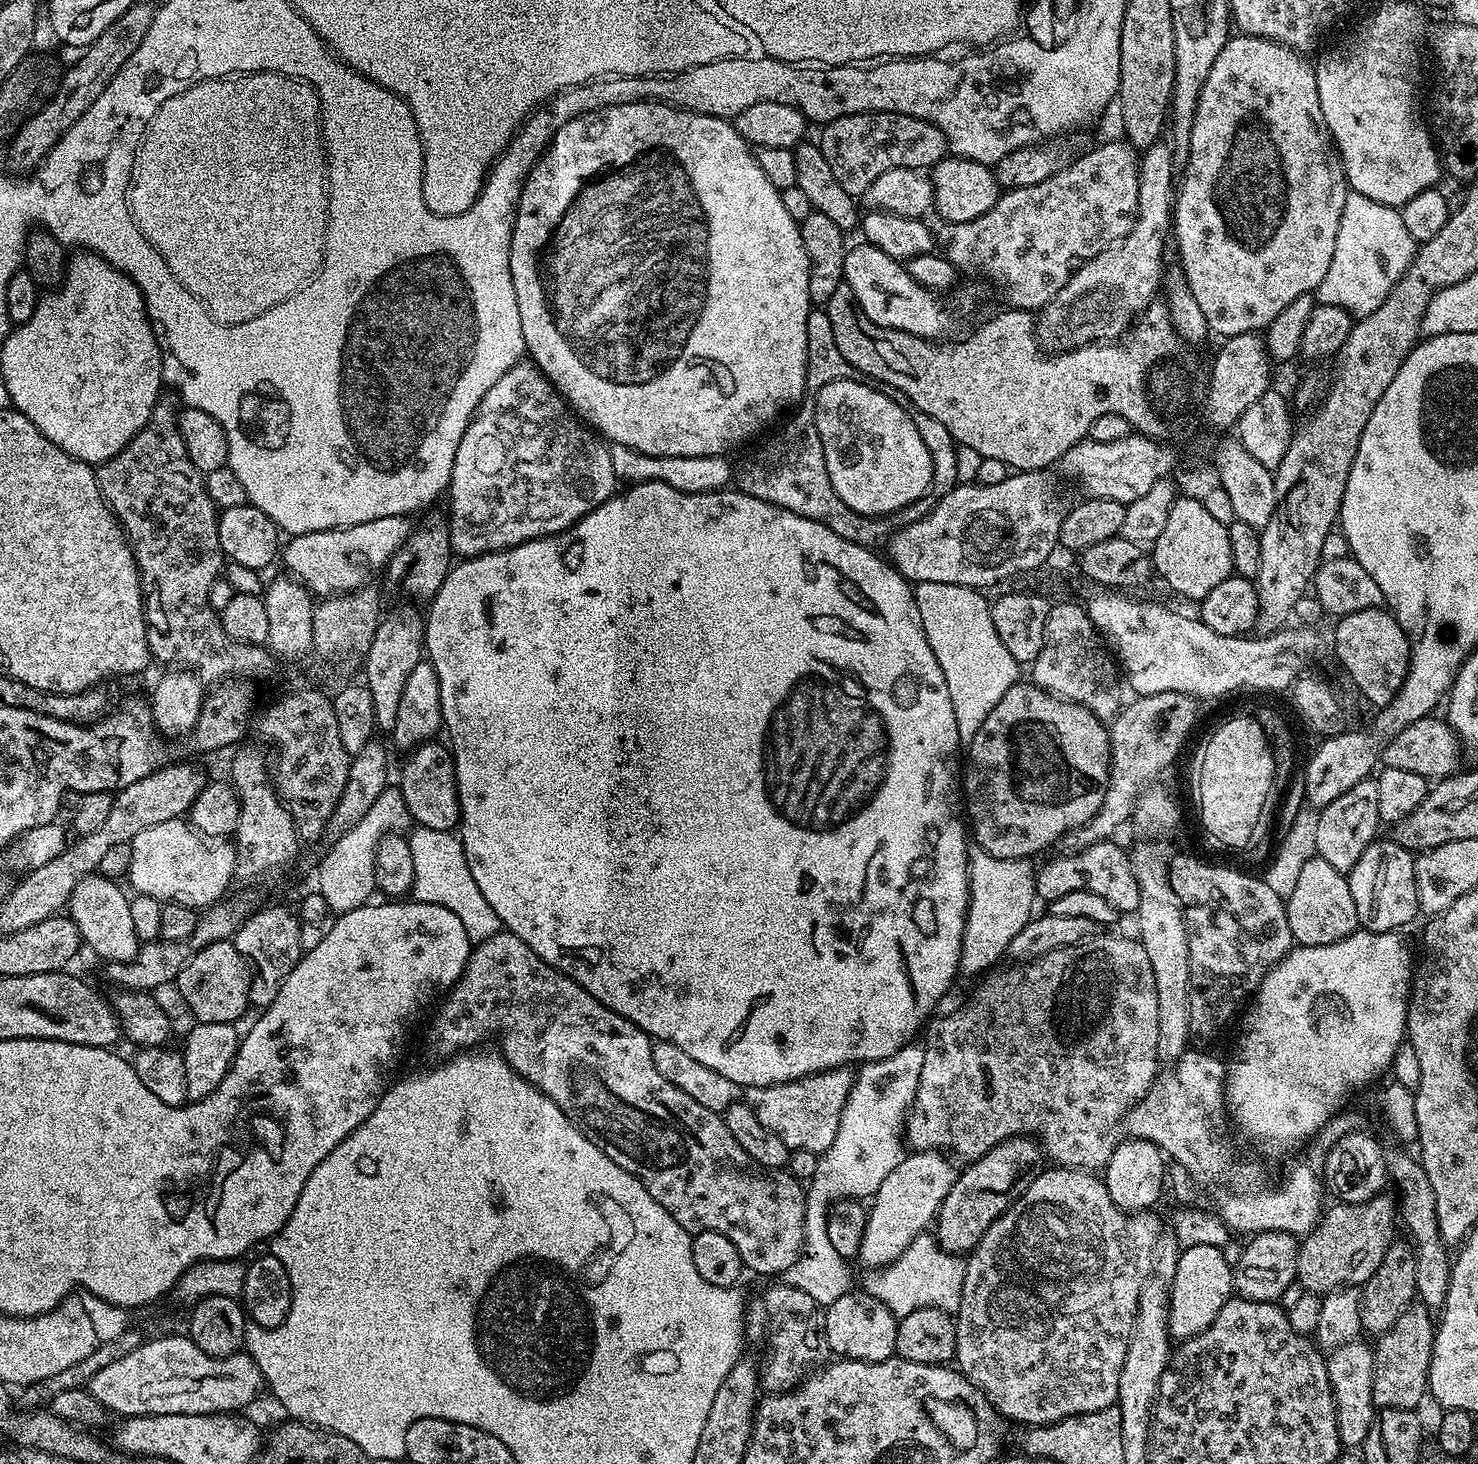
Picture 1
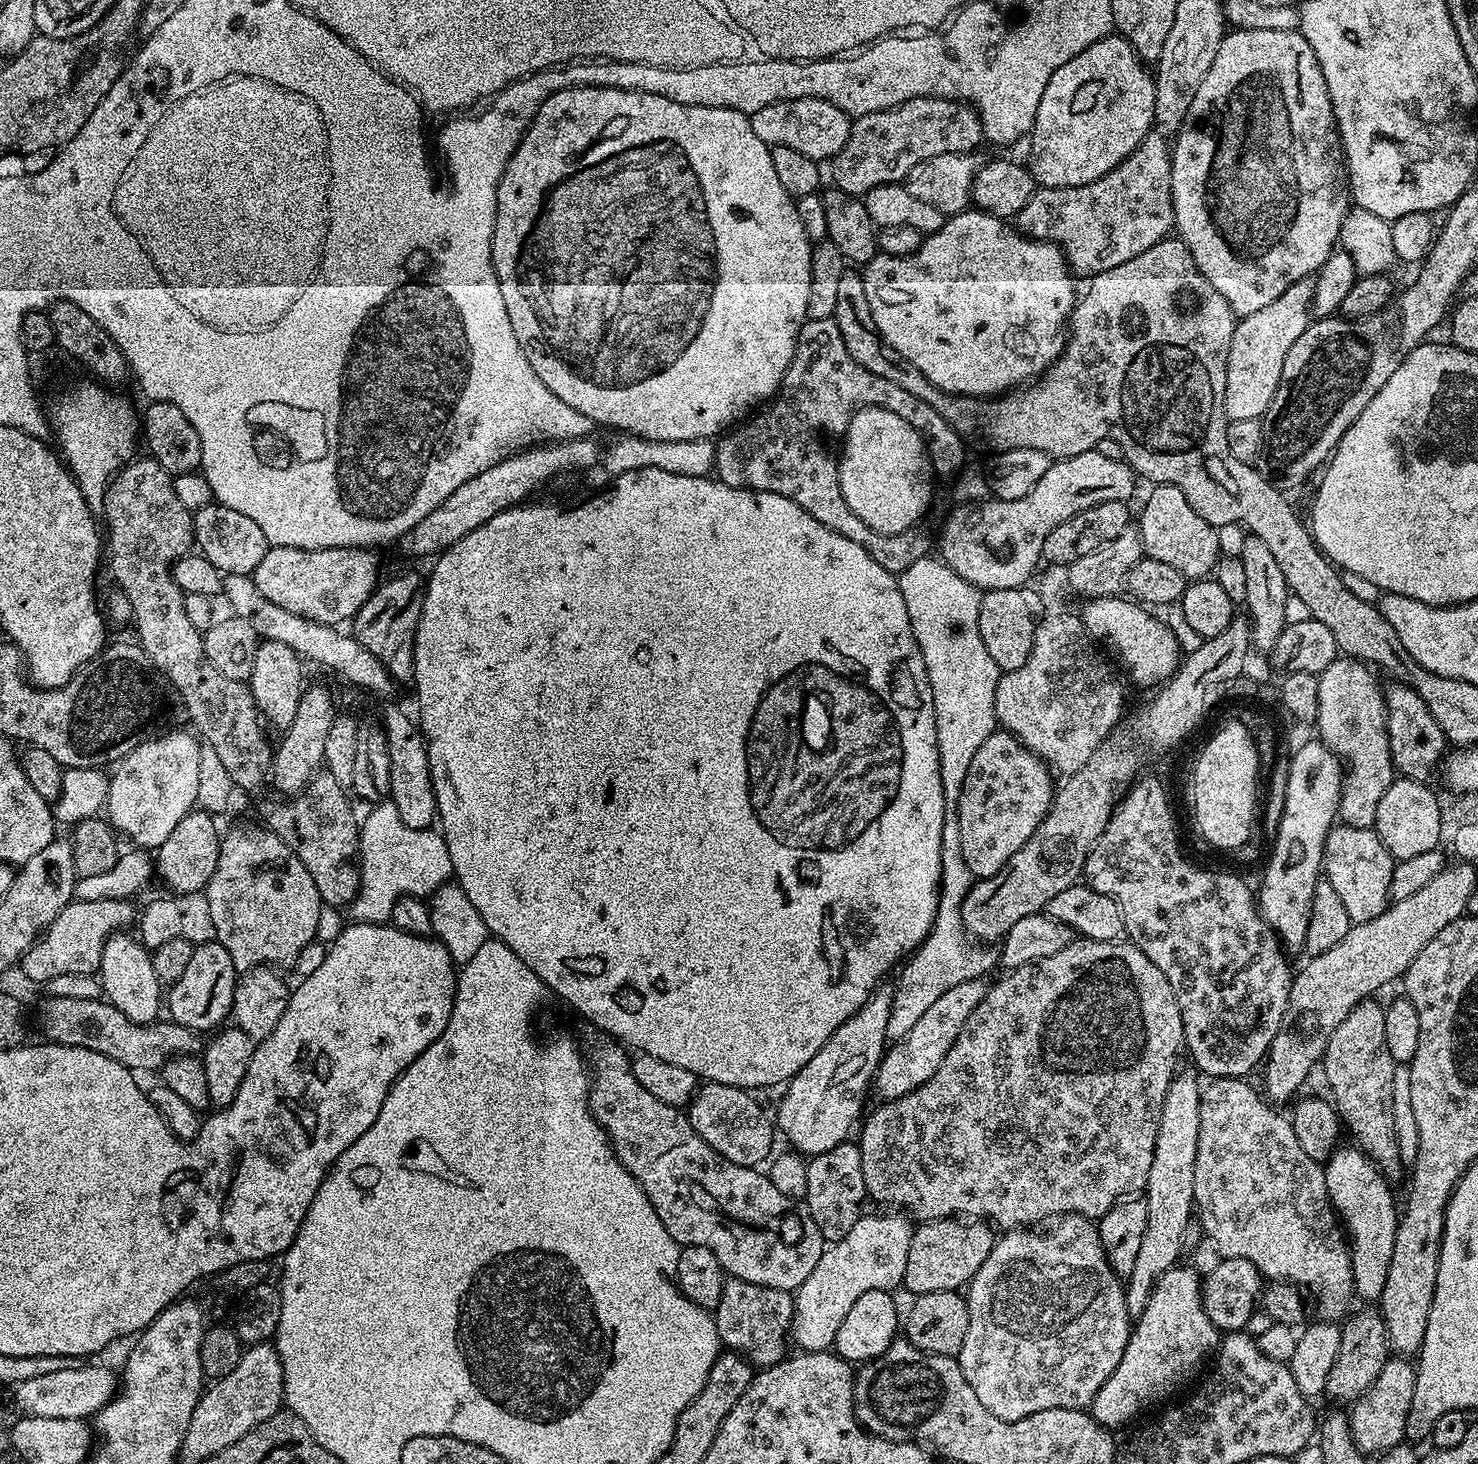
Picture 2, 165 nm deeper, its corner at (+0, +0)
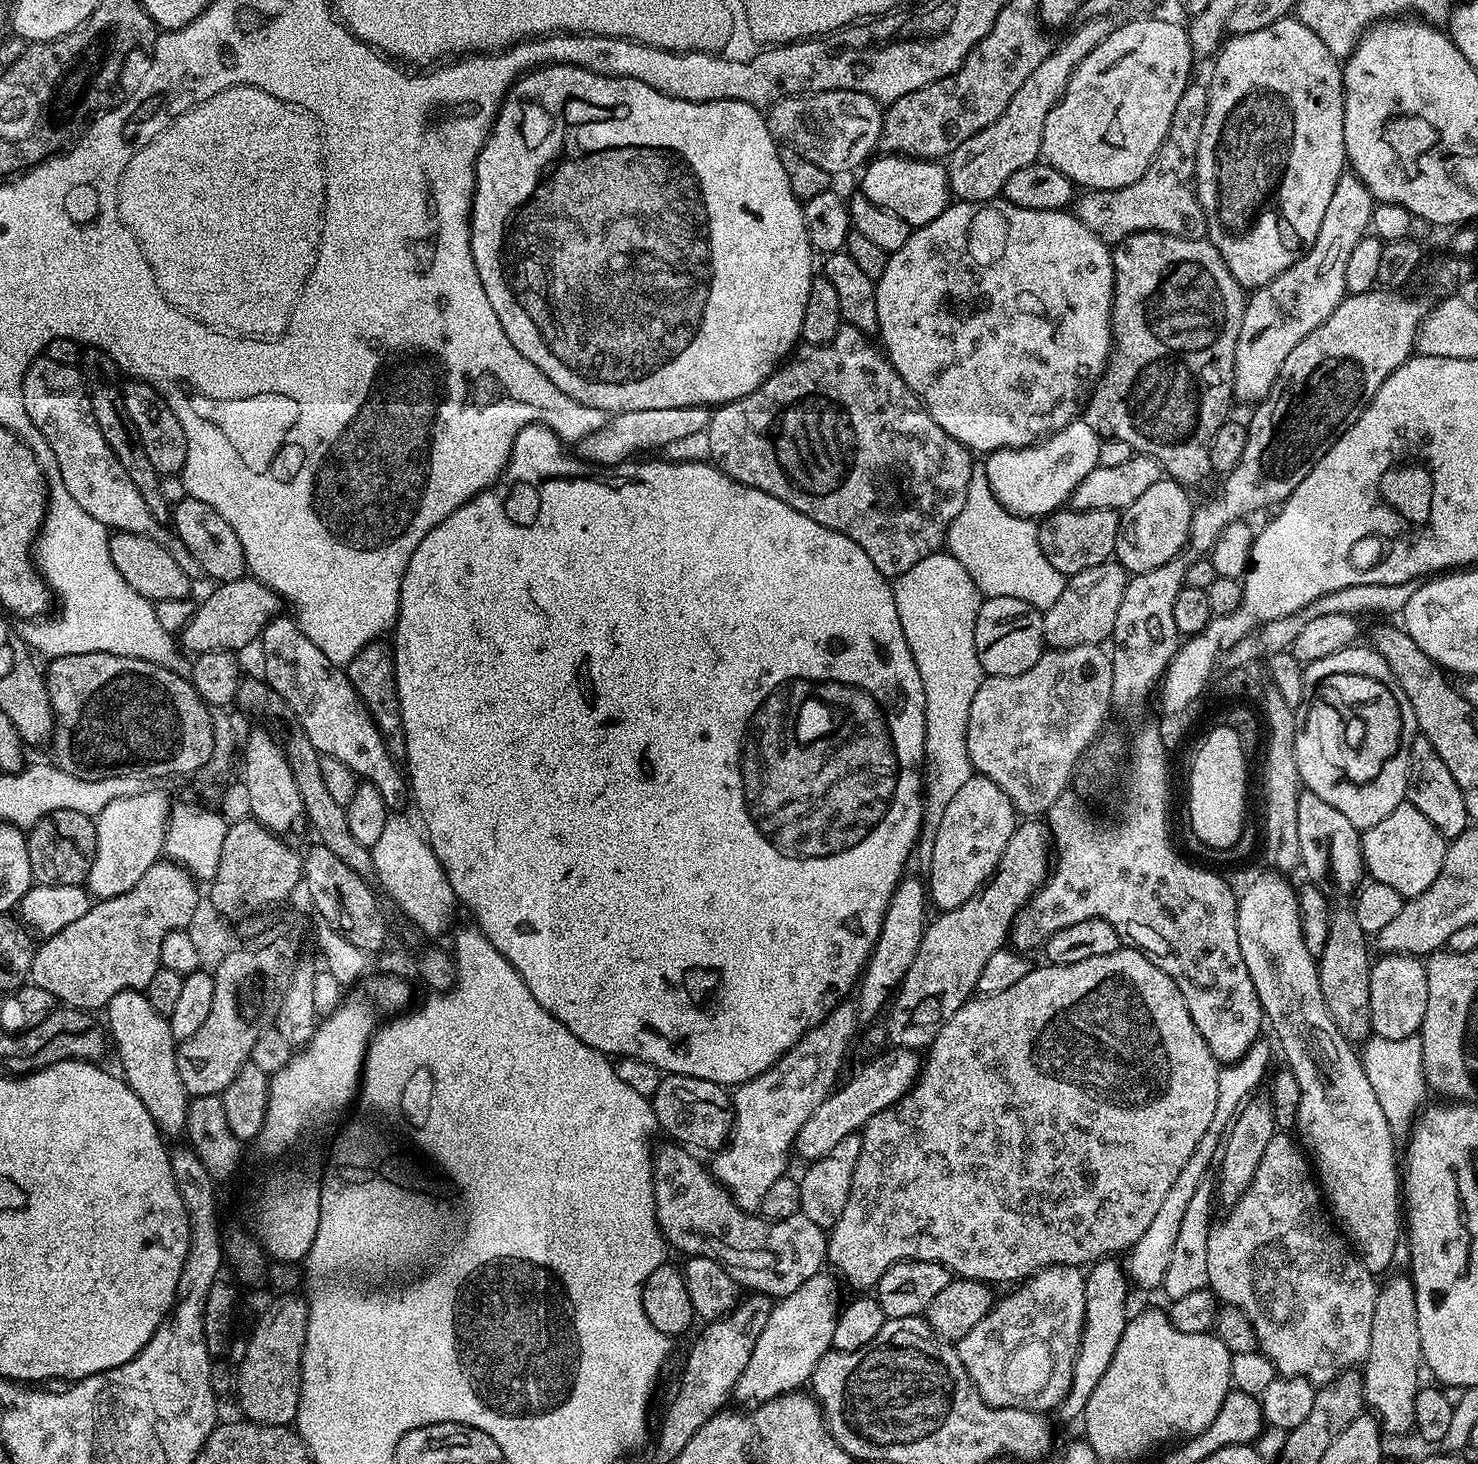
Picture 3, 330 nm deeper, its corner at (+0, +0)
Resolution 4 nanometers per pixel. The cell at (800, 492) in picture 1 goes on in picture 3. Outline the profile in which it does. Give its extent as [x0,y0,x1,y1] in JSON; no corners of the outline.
[706,323,974,578]

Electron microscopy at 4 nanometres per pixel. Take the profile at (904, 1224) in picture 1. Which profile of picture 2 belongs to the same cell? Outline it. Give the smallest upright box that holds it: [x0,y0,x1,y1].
[790,1214,914,1352]

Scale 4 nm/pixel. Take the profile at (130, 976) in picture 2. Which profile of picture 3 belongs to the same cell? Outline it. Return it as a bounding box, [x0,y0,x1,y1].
[106,990,189,1137]

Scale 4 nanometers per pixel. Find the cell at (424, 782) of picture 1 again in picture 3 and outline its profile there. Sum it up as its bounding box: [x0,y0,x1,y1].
[258,615,410,810]

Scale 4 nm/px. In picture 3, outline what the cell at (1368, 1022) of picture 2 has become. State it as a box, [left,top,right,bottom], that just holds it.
[1318,907,1373,1042]

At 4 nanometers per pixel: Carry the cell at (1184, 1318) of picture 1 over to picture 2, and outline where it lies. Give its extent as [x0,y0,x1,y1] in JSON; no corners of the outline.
[1090,1266,1222,1430]

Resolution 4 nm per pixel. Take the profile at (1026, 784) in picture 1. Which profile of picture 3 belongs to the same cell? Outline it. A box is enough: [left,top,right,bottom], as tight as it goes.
[926,774,1018,912]

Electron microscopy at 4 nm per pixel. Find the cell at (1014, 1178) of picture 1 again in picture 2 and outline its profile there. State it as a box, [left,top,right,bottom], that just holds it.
[903,1218,997,1297]

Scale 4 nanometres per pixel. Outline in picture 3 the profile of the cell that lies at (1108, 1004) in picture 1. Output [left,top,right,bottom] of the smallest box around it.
[826,946,1221,1290]

